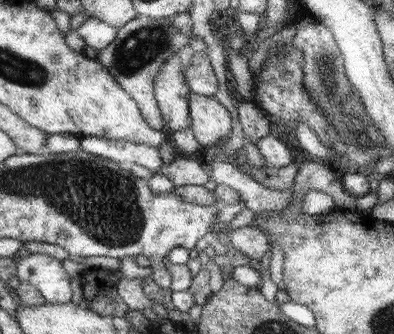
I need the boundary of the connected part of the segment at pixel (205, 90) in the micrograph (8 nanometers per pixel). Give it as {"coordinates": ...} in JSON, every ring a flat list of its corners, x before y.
{"coordinates":[[195,53,192,64,184,70,184,77,191,92,210,97,218,92,218,80,207,54]]}

